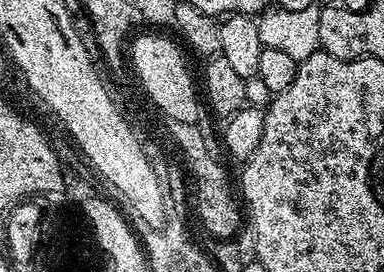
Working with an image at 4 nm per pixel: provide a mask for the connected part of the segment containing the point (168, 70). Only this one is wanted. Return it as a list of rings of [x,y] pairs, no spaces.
[[[146,33],[143,37],[138,37],[130,45],[130,61],[134,64],[132,67],[133,76],[137,78],[137,84],[141,88],[141,92],[148,98],[149,104],[162,112],[163,118],[178,120],[184,124],[195,124],[198,117],[198,97],[200,101],[200,93],[194,90],[194,81],[190,78],[190,69],[186,66],[186,61],[182,58],[183,50],[173,45],[166,37],[157,37],[154,33]]]

